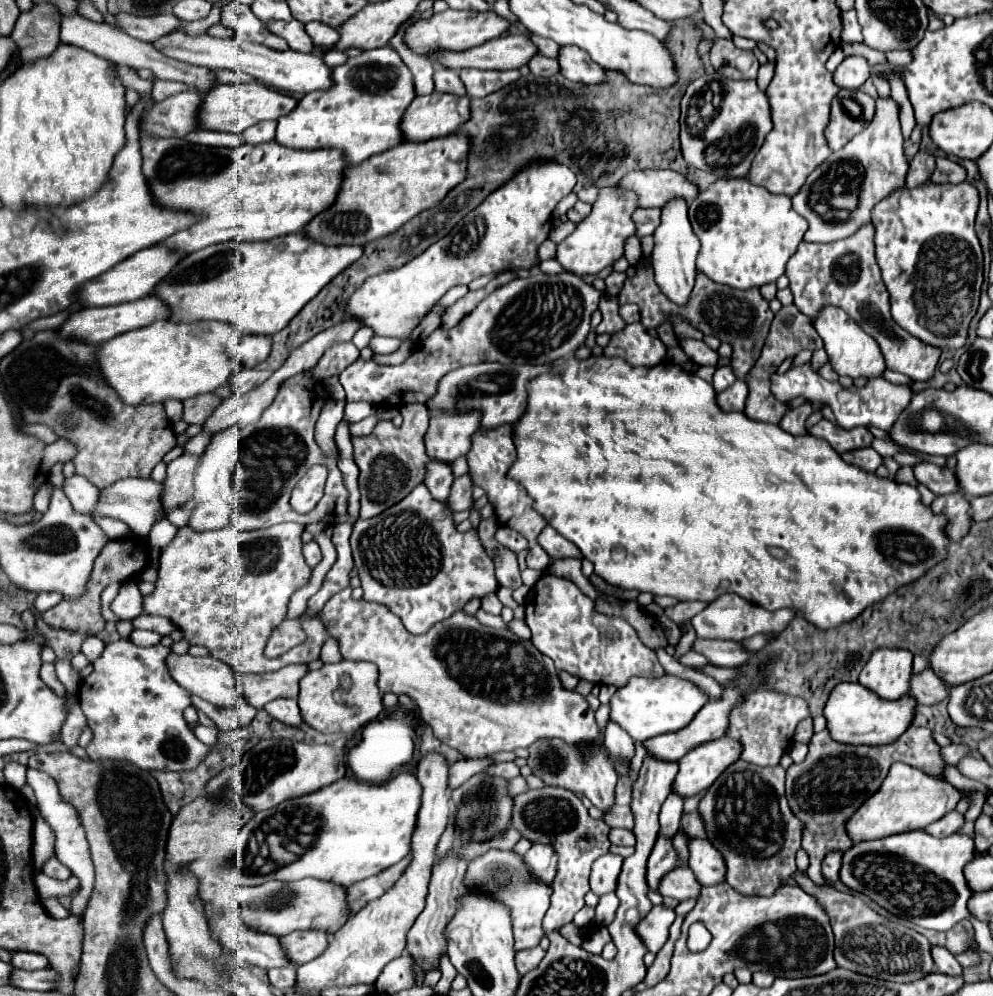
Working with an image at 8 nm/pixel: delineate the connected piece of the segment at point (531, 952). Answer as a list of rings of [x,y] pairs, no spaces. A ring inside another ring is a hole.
[[[533,947],[533,949],[525,949],[525,951],[517,951],[517,971],[521,975],[525,975],[527,971],[533,971],[541,961],[543,961],[543,955],[545,955],[545,949],[541,947]]]

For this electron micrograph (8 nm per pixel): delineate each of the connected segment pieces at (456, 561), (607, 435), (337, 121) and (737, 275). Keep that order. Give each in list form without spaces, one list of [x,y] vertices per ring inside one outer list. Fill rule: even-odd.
[[[417,485],[405,499],[375,519],[359,519],[353,525],[351,551],[359,571],[363,599],[389,607],[401,619],[407,631],[415,635],[427,633],[435,623],[451,617],[455,611],[461,611],[469,599],[483,599],[483,595],[489,595],[499,587],[493,559],[487,555],[487,551],[483,551],[479,535],[475,535],[473,529],[469,533],[459,533],[453,525],[453,515],[449,509],[441,501],[435,501],[425,485]]]
[[[571,355],[565,361],[559,361],[551,371],[537,375],[527,383],[527,407],[513,425],[513,441],[517,459],[507,475],[527,491],[533,509],[545,517],[547,525],[581,549],[583,557],[595,565],[599,577],[623,589],[651,591],[653,595],[669,595],[679,601],[715,601],[721,593],[737,593],[769,611],[783,607],[797,609],[815,627],[831,629],[855,619],[871,603],[877,603],[895,589],[919,579],[927,569],[947,557],[947,519],[921,505],[915,487],[899,485],[893,479],[879,479],[875,473],[865,473],[859,467],[845,463],[823,439],[811,435],[795,437],[779,425],[747,419],[745,413],[721,411],[715,401],[713,385],[695,373],[687,373],[673,361],[663,361],[655,367],[631,367],[623,359],[607,359],[605,355],[591,355],[587,359]],[[769,547],[779,547],[787,555],[777,559],[769,553]]]
[[[391,45],[349,57],[343,65],[331,69],[331,79],[335,79],[331,91],[307,93],[295,111],[279,119],[275,137],[279,145],[293,149],[341,149],[349,165],[355,165],[405,141],[399,125],[417,93],[409,67]]]
[[[719,179],[699,193],[699,197],[689,205],[689,221],[695,235],[701,241],[701,253],[697,259],[697,269],[705,273],[711,281],[729,285],[741,291],[751,287],[761,287],[775,283],[787,267],[789,257],[797,251],[807,231],[807,221],[793,209],[791,197],[773,195],[765,187],[753,185],[749,179]]]

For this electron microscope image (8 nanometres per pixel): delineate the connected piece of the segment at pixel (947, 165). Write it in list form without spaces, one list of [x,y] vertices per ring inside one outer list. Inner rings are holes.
[[[937,157],[937,167],[935,167],[931,181],[935,181],[935,183],[963,183],[965,169],[959,163],[953,163],[951,159]]]

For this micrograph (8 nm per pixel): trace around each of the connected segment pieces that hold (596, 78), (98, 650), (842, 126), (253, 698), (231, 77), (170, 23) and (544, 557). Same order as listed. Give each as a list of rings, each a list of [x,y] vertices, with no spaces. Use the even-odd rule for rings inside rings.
[[[559,47],[557,55],[561,75],[575,83],[601,83],[605,79],[605,69],[599,67],[583,49],[579,47]]]
[[[87,637],[87,639],[83,641],[81,653],[93,663],[93,661],[103,653],[103,649],[105,649],[105,643],[103,643],[99,637]]]
[[[841,89],[831,103],[831,119],[825,129],[827,145],[831,151],[841,149],[853,135],[863,131],[873,119],[875,99],[863,91]],[[849,99],[849,103],[847,103]]]
[[[287,665],[267,675],[241,675],[237,677],[237,683],[239,683],[239,689],[243,691],[243,699],[251,707],[261,709],[265,703],[279,697],[297,699],[299,679],[305,673],[307,673],[305,665]]]
[[[219,71],[217,77],[219,77],[217,79],[219,83],[251,83],[251,77],[249,75],[235,73],[235,71]]]
[[[119,13],[119,15],[115,15],[115,21],[117,21],[119,29],[123,29],[127,35],[131,35],[139,41],[147,41],[147,43],[153,43],[155,39],[181,27],[181,21],[175,15],[143,17],[143,15]]]
[[[533,545],[533,547],[529,549],[529,555],[527,555],[527,565],[529,565],[531,569],[539,569],[539,571],[543,571],[549,563],[551,563],[551,557],[543,551],[543,547]]]

